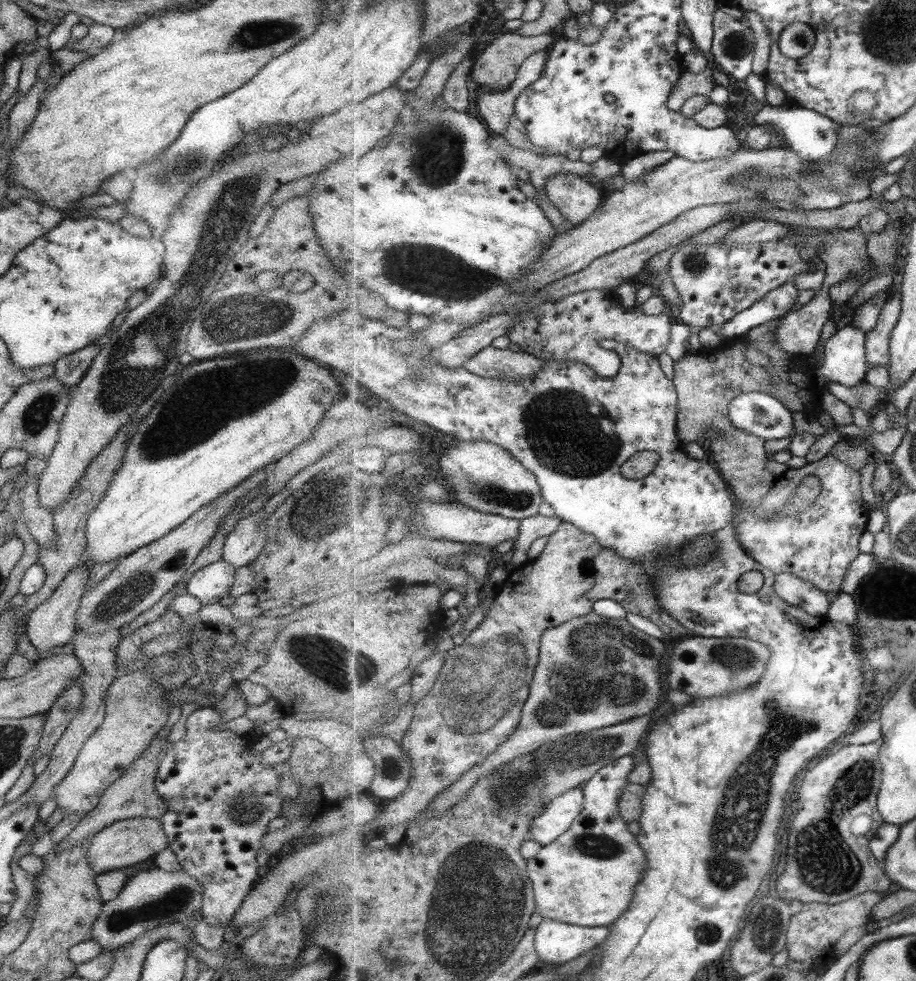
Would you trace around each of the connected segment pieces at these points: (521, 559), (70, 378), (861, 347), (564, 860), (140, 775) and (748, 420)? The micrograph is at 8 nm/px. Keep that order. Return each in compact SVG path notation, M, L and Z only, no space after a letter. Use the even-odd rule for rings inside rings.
M541 512L536 516L525 518L522 521L520 540L518 540L518 556L516 556L518 566L515 566L512 573L522 565L531 562L530 556L528 556L528 550L532 548L532 544L536 540L540 540L542 536L550 536L550 534L553 535L555 532L558 532L558 529L563 523L564 520L559 515L549 517L543 515Z
M92 344L58 360L55 363L55 378L61 383L61 386L66 389L74 389L90 369L93 359L100 350L97 344Z
M849 324L839 330L825 344L824 365L816 369L821 387L827 381L856 387L867 381L871 365L868 361L868 336L860 327Z
M626 755L606 765L592 780L585 783L582 788L586 792L586 808L573 828L554 845L546 846L537 858L529 862L530 877L535 883L537 912L545 920L558 920L580 926L610 927L630 908L636 886L642 880L648 862L648 854L642 849L637 836L630 832L628 822L621 816L620 801L624 789L630 785L634 769L636 758L634 755Z
M168 736L162 739L153 739L150 746L140 754L140 758L136 758L134 762L128 765L127 772L124 772L118 780L115 780L104 791L102 799L93 808L93 810L82 818L76 827L70 832L69 837L64 838L60 843L56 844L54 850L63 852L69 850L71 847L80 845L89 837L101 832L106 826L117 822L118 820L125 820L128 818L145 817L150 819L161 819L161 817L169 811L168 805L164 803L164 799L160 799L160 795L154 790L156 772L158 768L158 753L160 747L164 743L168 743Z
M762 391L748 393L731 405L736 427L766 440L784 440L796 434L793 412L777 397Z

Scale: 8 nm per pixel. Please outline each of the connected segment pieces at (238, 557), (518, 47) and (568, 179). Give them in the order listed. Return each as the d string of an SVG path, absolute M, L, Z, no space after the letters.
M261 509L238 520L226 537L222 559L236 569L251 565L266 545L266 539L266 518L262 518Z
M506 31L498 39L488 46L479 56L473 67L474 81L479 84L480 88L487 88L492 91L505 91L510 89L518 80L518 75L522 65L528 58L540 51L550 51L554 49L556 41L560 34L550 33L540 36L520 36L515 32Z
M566 170L554 174L546 184L546 189L552 202L576 227L594 216L604 202L602 192L584 180L583 175Z

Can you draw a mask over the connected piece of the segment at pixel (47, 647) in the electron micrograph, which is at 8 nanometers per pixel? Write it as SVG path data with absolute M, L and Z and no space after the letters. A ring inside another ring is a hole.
M76 566L72 572L68 572L58 584L58 588L55 588L52 596L44 600L40 606L36 606L29 615L27 635L32 646L36 648L39 659L48 657L52 648L63 647L64 644L74 639L77 633L78 606L85 594L90 569L92 569L90 566Z

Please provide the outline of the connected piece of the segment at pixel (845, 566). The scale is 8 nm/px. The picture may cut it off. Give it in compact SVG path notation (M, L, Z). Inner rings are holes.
M834 454L800 469L789 469L776 478L776 487L760 507L743 505L736 512L734 526L738 540L754 560L780 575L794 573L827 592L844 591L844 579L854 560L862 554L860 540L868 532L870 509L862 492L862 468L842 462ZM816 476L824 486L822 494L806 511L788 515L786 508L794 502L806 478Z

